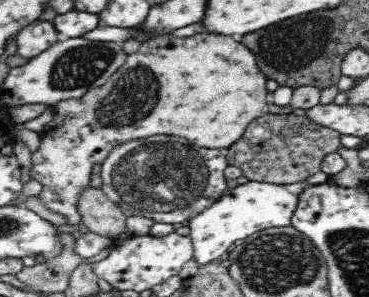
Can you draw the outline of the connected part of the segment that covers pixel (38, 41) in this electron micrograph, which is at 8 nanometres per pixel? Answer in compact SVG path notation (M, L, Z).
M50 16L29 25L17 35L16 54L29 62L56 43L57 34L58 31L53 27Z

